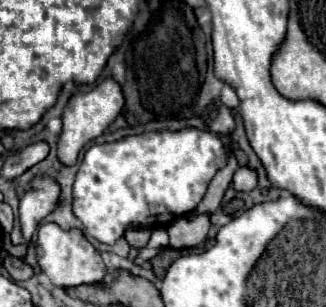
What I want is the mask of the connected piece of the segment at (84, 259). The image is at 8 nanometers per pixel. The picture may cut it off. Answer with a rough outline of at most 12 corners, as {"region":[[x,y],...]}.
{"region":[[42,223],[38,265],[56,287],[104,281],[78,229]]}

